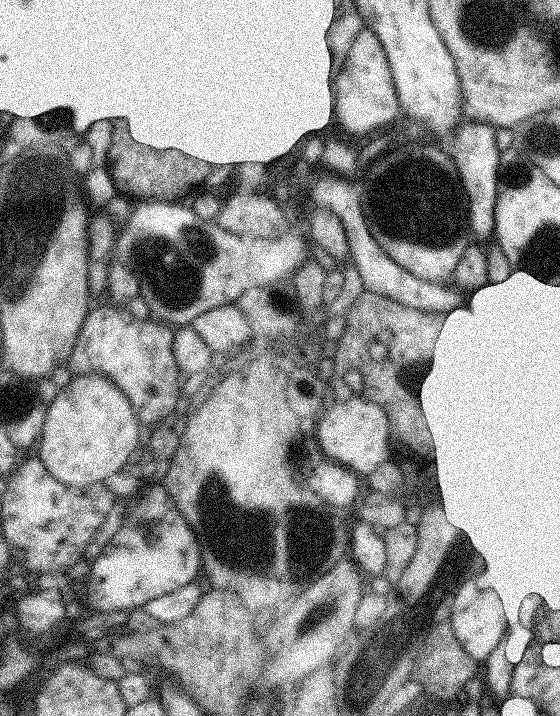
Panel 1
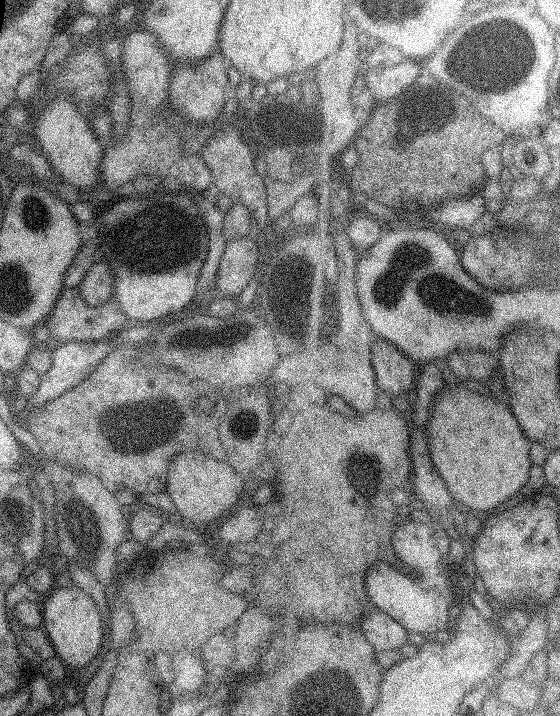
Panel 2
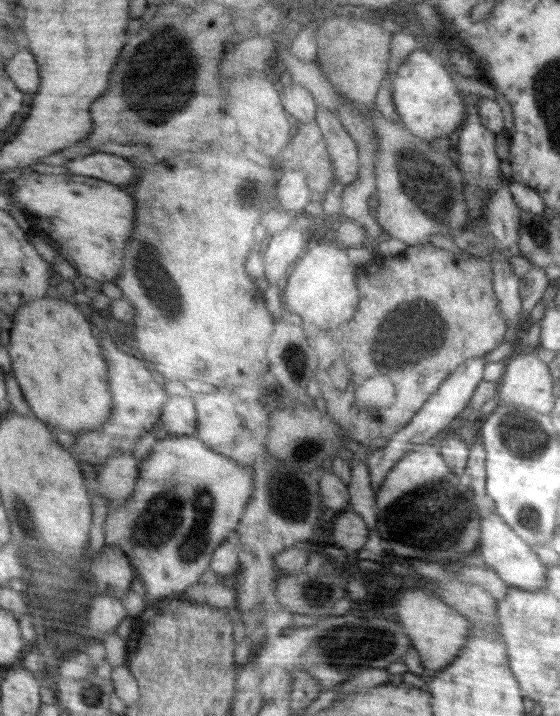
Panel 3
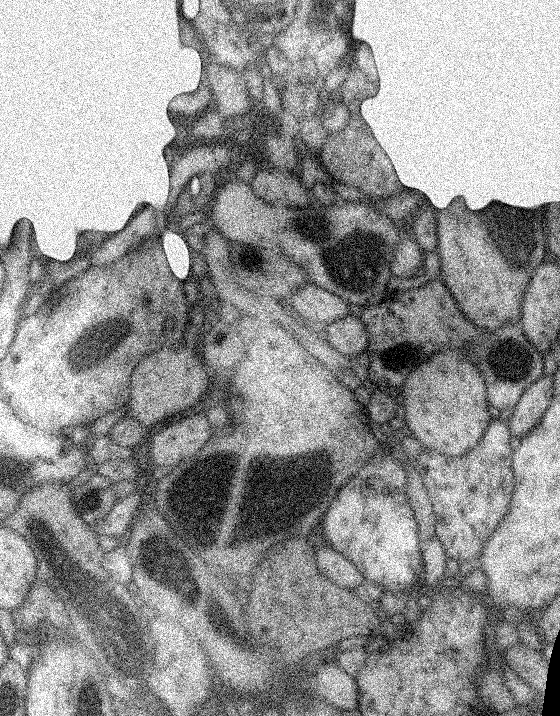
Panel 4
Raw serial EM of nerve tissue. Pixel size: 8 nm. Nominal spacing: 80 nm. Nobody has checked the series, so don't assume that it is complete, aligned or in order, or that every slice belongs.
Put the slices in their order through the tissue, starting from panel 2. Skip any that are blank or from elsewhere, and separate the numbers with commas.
2, 3, 1, 4

